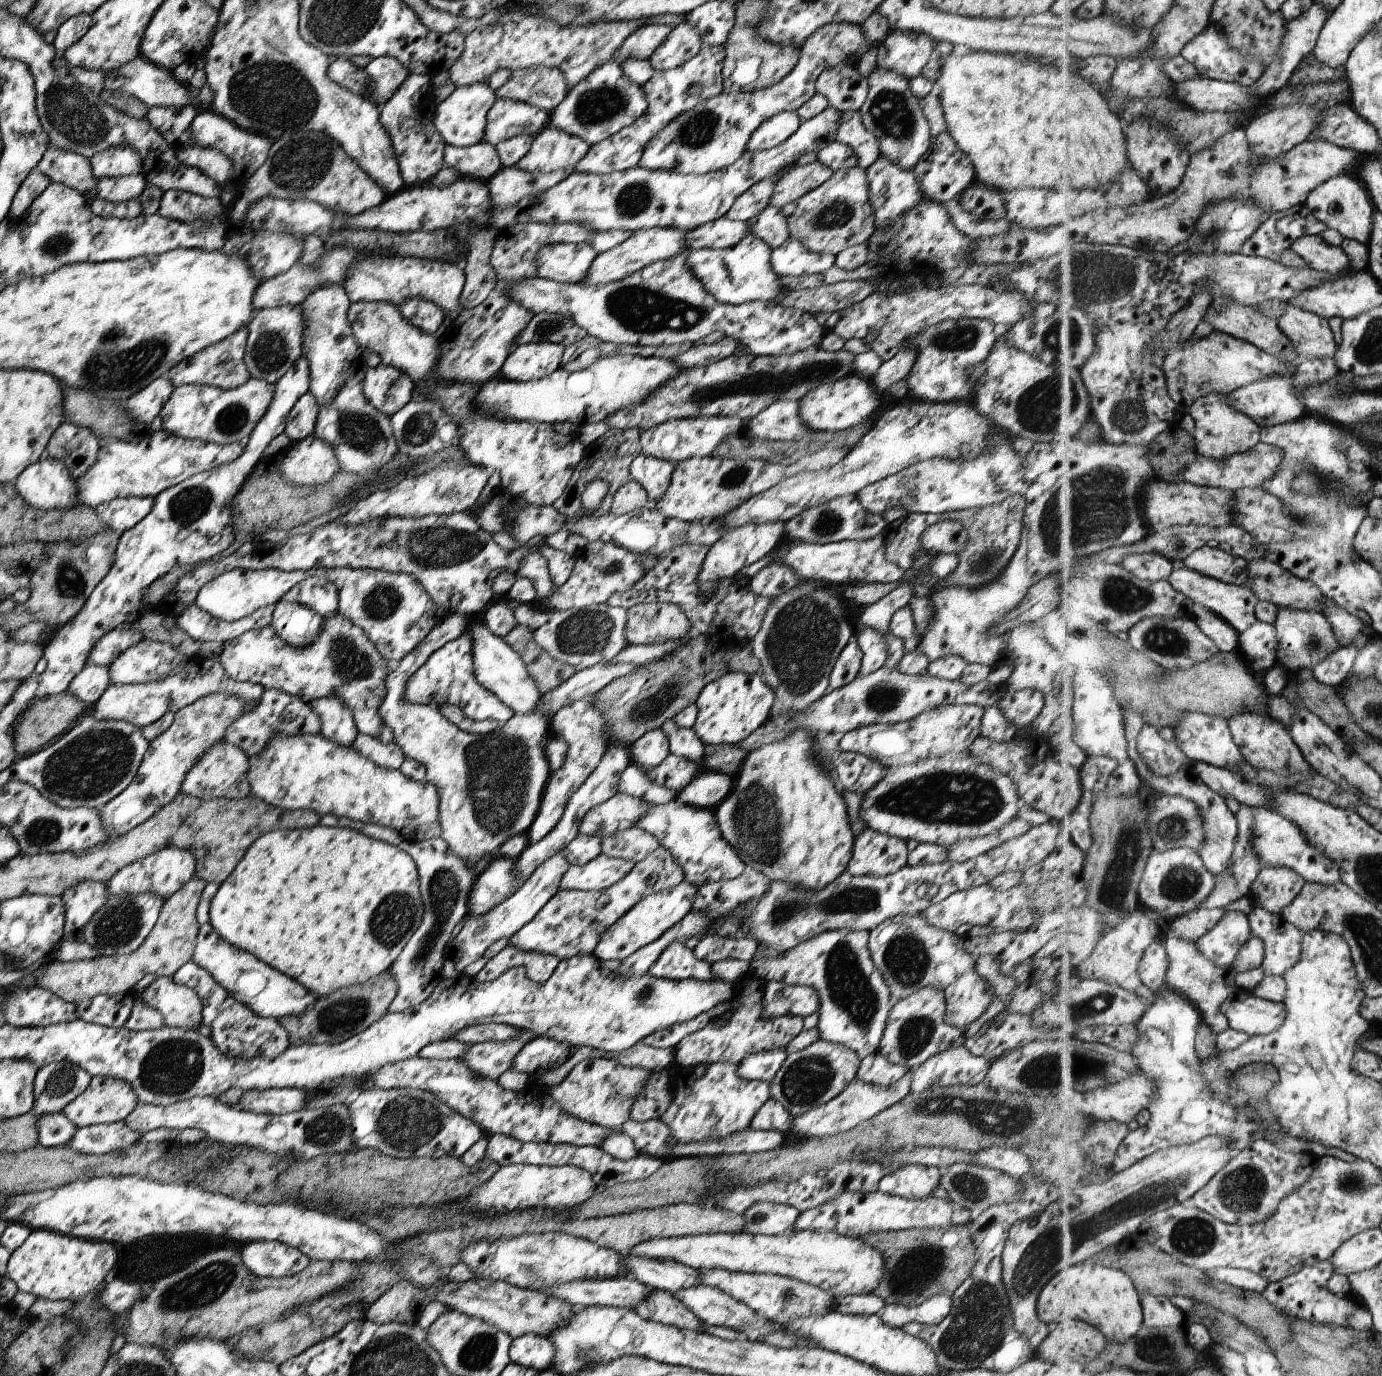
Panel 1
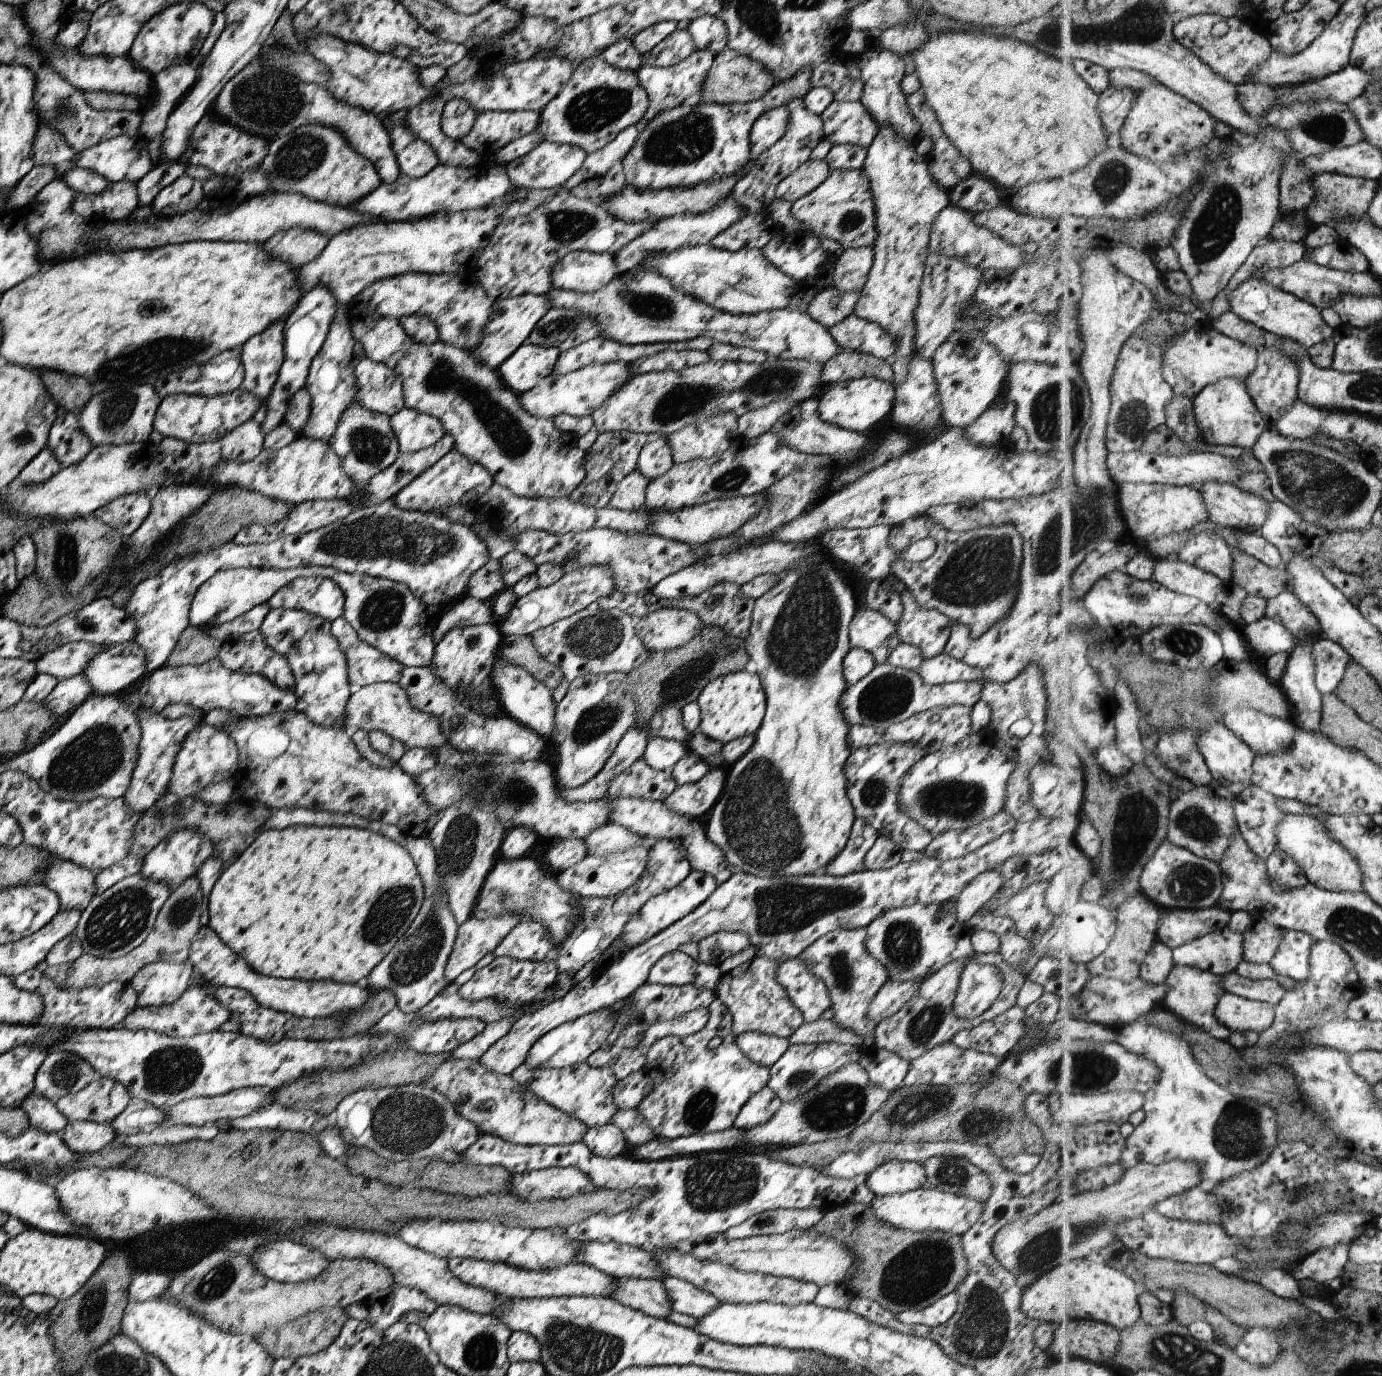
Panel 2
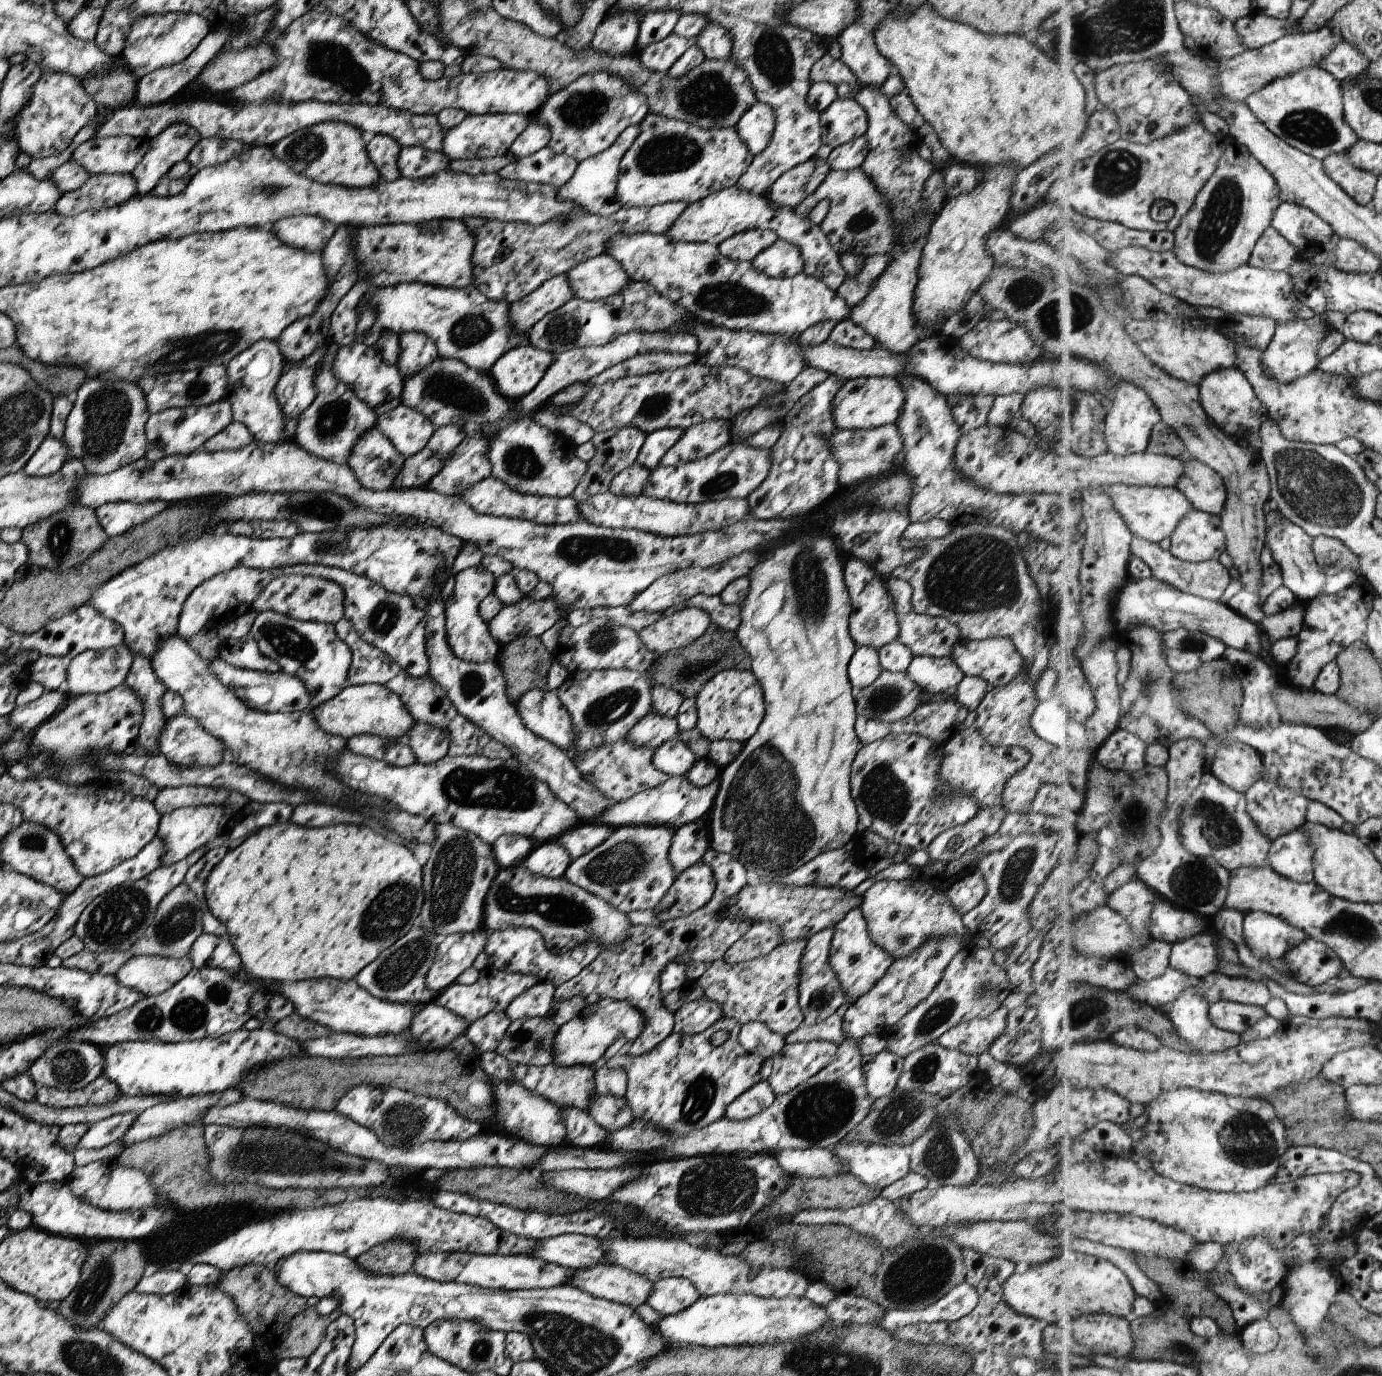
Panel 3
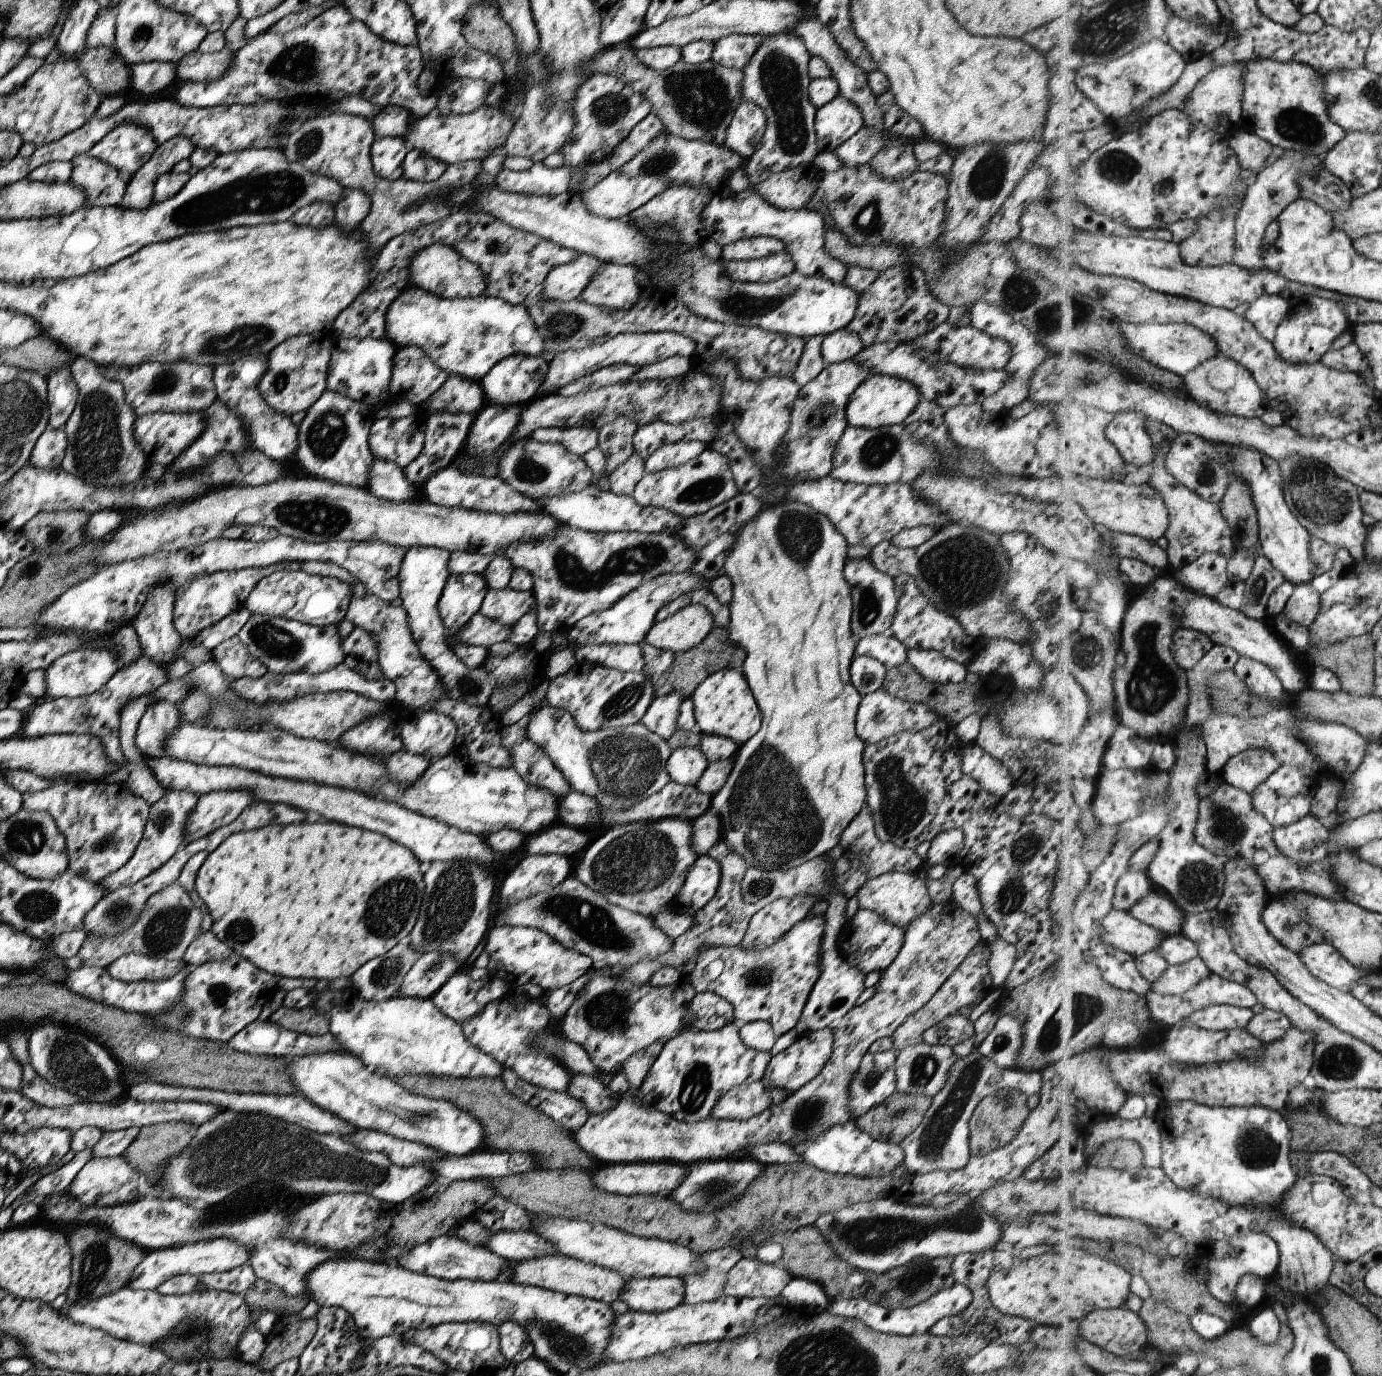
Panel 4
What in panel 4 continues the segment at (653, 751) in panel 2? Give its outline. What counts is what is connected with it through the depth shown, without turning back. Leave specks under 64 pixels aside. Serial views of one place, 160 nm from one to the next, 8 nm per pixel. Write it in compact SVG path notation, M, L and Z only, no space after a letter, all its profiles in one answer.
M697 747L677 748L670 752L665 771L671 782L683 786L695 786L708 764Z

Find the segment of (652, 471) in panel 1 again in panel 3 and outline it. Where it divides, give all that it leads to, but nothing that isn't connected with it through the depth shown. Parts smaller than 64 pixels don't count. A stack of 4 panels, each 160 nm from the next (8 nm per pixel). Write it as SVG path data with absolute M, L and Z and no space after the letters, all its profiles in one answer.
M661 428L649 432L639 448L636 464L651 472L659 464L659 458L664 456L665 452L681 438L681 434L683 434L683 430L677 428Z

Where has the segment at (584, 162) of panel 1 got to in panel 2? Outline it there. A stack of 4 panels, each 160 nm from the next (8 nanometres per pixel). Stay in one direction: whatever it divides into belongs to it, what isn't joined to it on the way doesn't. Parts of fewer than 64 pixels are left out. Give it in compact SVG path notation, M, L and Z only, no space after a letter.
M695 49L687 58L673 66L657 68L641 65L635 74L648 98L648 107L642 118L642 126L645 126L657 113L675 108L697 96L714 57L714 54L711 54L708 50Z

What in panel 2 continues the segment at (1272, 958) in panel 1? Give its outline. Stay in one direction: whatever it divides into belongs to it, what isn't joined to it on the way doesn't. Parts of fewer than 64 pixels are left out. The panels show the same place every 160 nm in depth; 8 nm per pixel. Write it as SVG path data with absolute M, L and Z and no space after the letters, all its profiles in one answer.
M1285 929L1285 938L1281 940L1281 948L1270 963L1273 970L1282 978L1303 982L1311 978L1312 954L1316 940L1303 931Z

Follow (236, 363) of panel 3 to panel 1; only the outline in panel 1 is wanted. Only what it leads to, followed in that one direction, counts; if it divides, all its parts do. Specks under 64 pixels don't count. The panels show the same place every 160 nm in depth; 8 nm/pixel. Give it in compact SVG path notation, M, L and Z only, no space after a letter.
M299 305L263 308L246 326L245 353L242 360L253 379L274 384L303 355L302 331L304 325Z

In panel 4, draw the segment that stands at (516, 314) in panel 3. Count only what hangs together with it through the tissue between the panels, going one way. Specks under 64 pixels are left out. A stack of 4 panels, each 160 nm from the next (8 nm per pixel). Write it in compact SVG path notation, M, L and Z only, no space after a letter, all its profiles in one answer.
M578 253L573 262L565 262L549 270L539 287L541 296L557 302L579 299L581 292L601 266L603 260L597 260L595 256L589 254Z

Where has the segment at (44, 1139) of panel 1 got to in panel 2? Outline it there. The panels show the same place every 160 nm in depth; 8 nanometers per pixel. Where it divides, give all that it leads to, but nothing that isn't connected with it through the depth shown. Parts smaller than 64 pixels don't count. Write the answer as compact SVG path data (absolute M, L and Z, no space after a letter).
M32 1092L27 1094L27 1098L23 1098L19 1108L27 1115L31 1128L45 1132L45 1134L61 1132L68 1122L65 1116L55 1108L53 1100L35 1096Z

